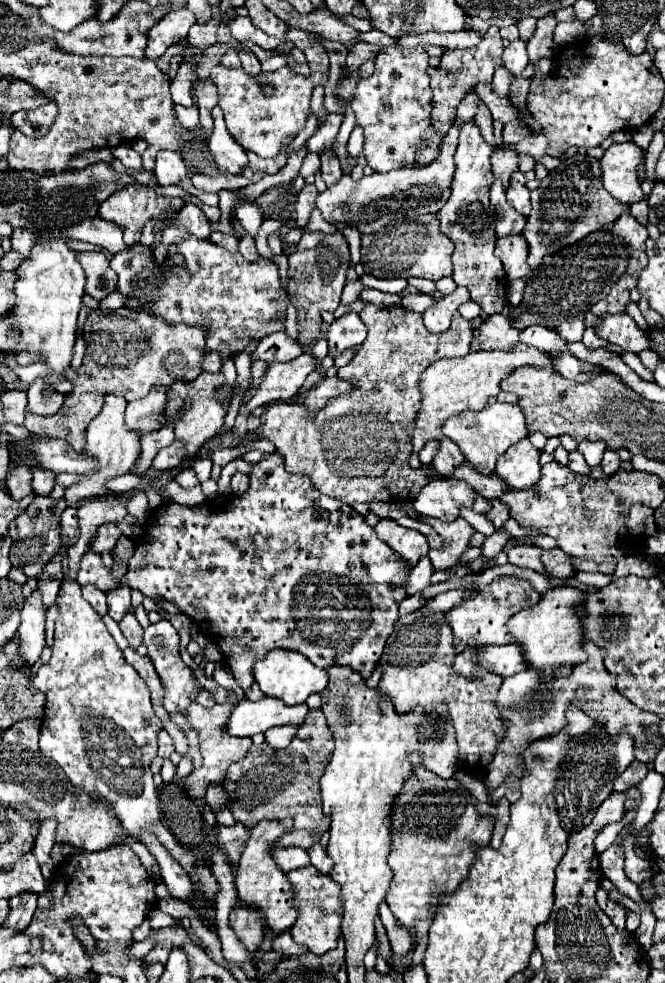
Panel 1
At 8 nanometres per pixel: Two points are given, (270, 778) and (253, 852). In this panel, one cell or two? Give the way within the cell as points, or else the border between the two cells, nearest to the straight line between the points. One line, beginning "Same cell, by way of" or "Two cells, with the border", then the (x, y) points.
Two cells, with the border (250, 829), (264, 819), (282, 820), (291, 817), (293, 819), (291, 831), (284, 833), (284, 836), (278, 839), (274, 849)

